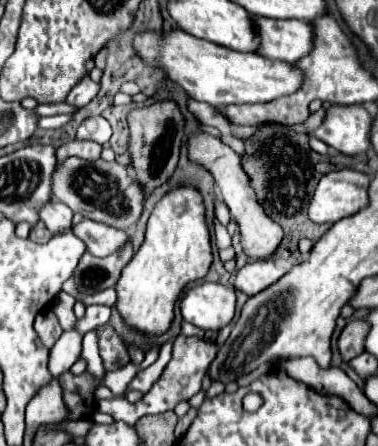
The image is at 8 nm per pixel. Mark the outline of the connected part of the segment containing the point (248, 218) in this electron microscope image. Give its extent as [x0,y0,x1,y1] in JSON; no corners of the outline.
[188,132,282,260]

